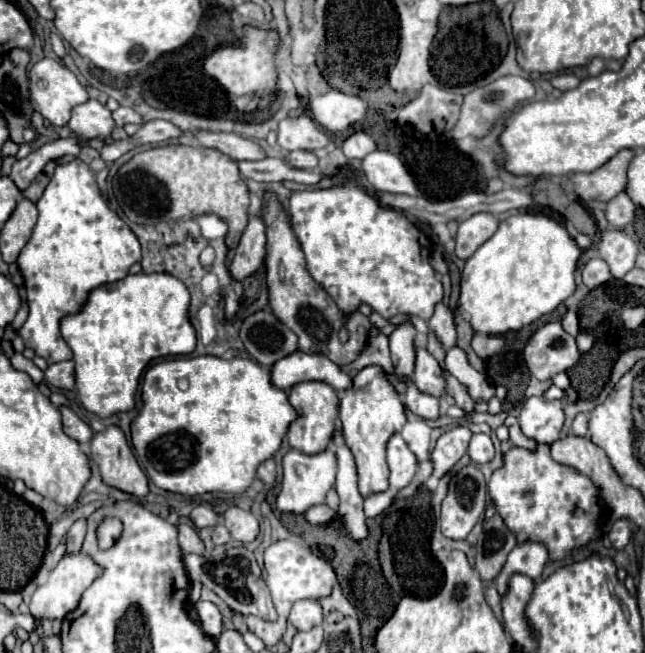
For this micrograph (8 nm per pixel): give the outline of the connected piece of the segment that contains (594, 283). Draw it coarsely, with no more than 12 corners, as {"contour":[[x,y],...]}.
{"contour":[[599,257],[587,261],[581,271],[589,289],[601,287],[611,277]]}

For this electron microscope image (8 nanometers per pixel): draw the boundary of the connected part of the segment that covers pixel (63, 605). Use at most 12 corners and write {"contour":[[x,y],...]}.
{"contour":[[65,555],[33,593],[35,619],[63,619],[101,567]]}

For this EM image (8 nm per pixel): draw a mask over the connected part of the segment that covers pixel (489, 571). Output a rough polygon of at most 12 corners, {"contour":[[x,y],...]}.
{"contour":[[497,513],[483,521],[477,569],[485,583],[499,575],[515,533]]}

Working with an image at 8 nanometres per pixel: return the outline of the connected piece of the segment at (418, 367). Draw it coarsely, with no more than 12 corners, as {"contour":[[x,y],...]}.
{"contour":[[417,347],[413,383],[433,397],[445,395],[443,369]]}

